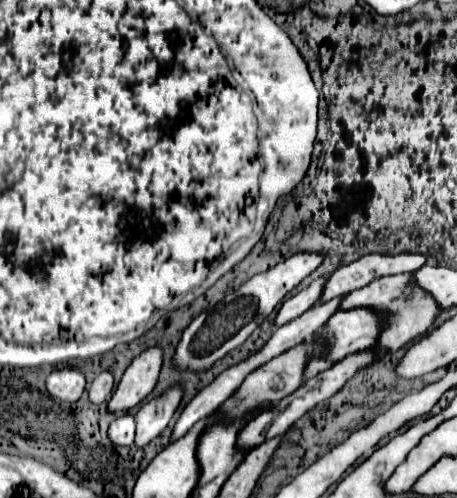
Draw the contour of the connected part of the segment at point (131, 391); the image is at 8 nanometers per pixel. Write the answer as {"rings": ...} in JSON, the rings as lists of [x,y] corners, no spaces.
{"rings":[[[149,348],[137,356],[125,370],[117,390],[113,392],[107,408],[111,414],[129,412],[139,406],[155,388],[161,370],[161,350]]]}

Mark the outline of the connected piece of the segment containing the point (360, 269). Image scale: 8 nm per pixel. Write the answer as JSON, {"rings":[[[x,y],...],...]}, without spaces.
{"rings":[[[367,254],[347,266],[337,268],[333,272],[333,276],[327,278],[319,304],[325,304],[333,298],[341,298],[383,276],[413,274],[423,264],[425,264],[425,256],[421,256],[421,254],[397,254],[397,256]]]}

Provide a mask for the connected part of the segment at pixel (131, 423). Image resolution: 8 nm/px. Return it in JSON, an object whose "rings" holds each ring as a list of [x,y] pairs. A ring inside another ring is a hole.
{"rings":[[[131,414],[115,418],[115,422],[109,426],[109,440],[115,446],[131,446],[135,436],[135,418]]]}

